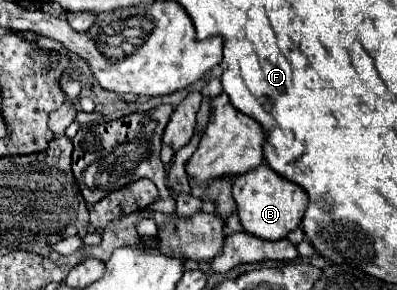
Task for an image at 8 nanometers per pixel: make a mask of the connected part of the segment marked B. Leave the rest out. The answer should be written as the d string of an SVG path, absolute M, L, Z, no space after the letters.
M265 163L257 171L237 175L233 179L233 199L237 203L237 215L243 231L265 241L279 241L301 225L301 213L305 213L305 193L295 183L281 179Z

